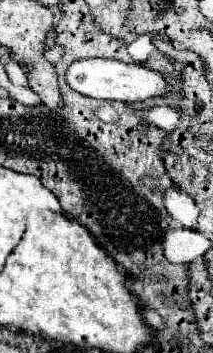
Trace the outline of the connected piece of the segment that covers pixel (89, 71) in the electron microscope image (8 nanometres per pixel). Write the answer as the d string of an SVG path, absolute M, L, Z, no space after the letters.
M86 58L86 60L72 62L66 70L66 84L78 94L84 94L96 100L136 102L136 100L146 100L168 92L168 84L164 76L160 76L158 72L144 68L142 64L124 64L120 60L104 60L104 58Z

